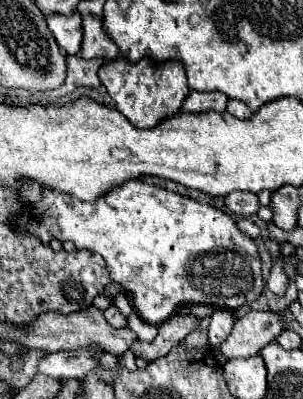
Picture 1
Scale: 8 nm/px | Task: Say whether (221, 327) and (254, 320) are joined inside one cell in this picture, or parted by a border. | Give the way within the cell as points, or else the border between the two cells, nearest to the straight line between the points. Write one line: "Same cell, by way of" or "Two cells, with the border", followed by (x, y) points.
Two cells, with the border (218, 349), (220, 348), (221, 343), (224, 342), (224, 340), (228, 338), (230, 334), (232, 334), (233, 323), (236, 319)

